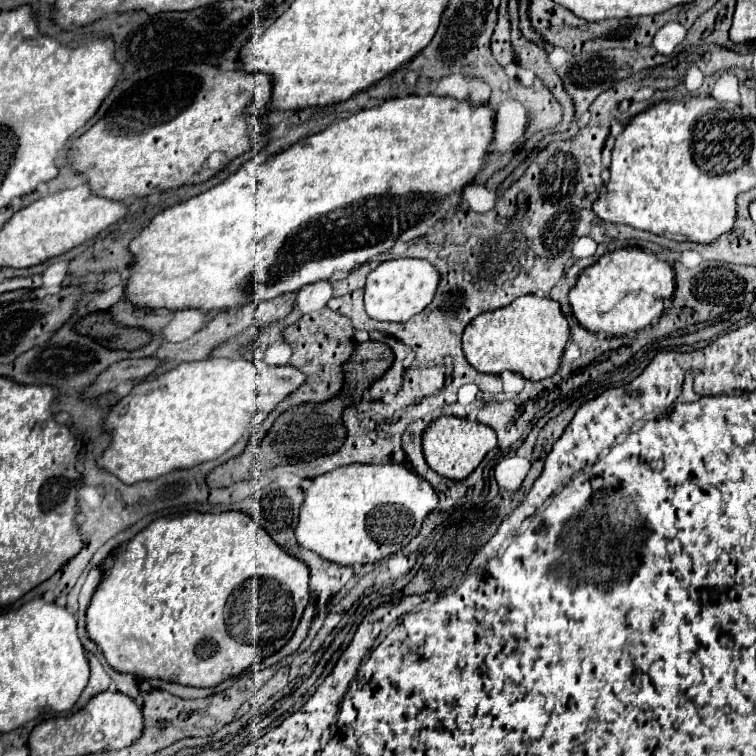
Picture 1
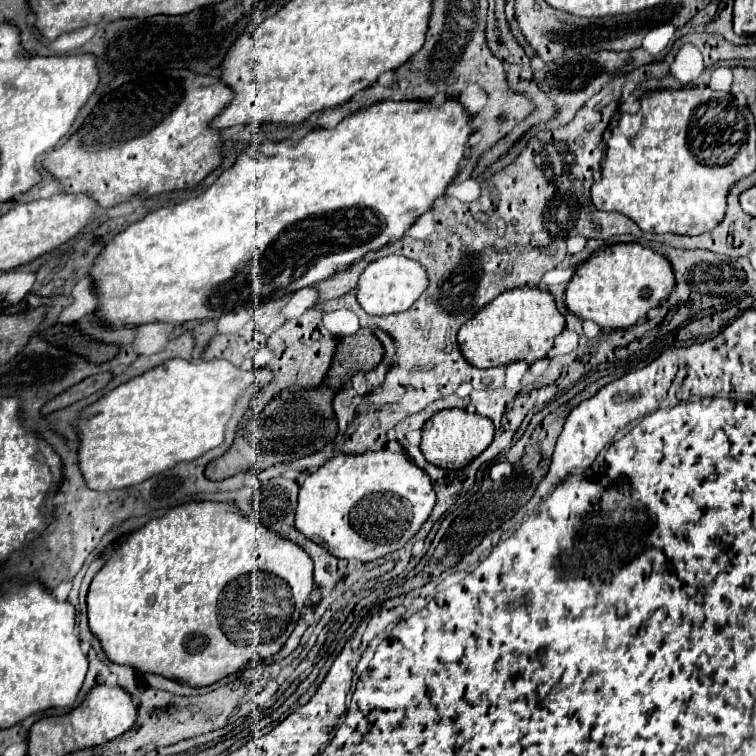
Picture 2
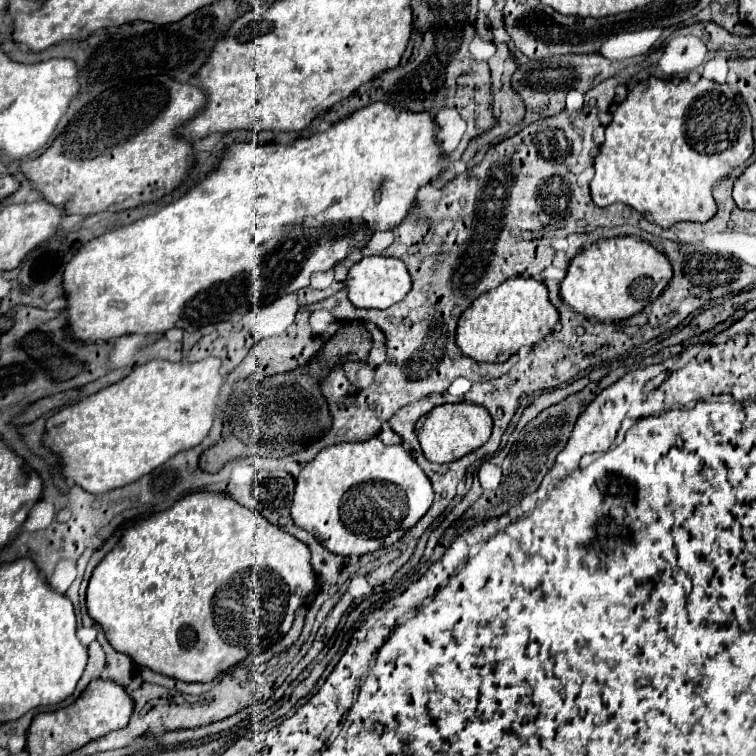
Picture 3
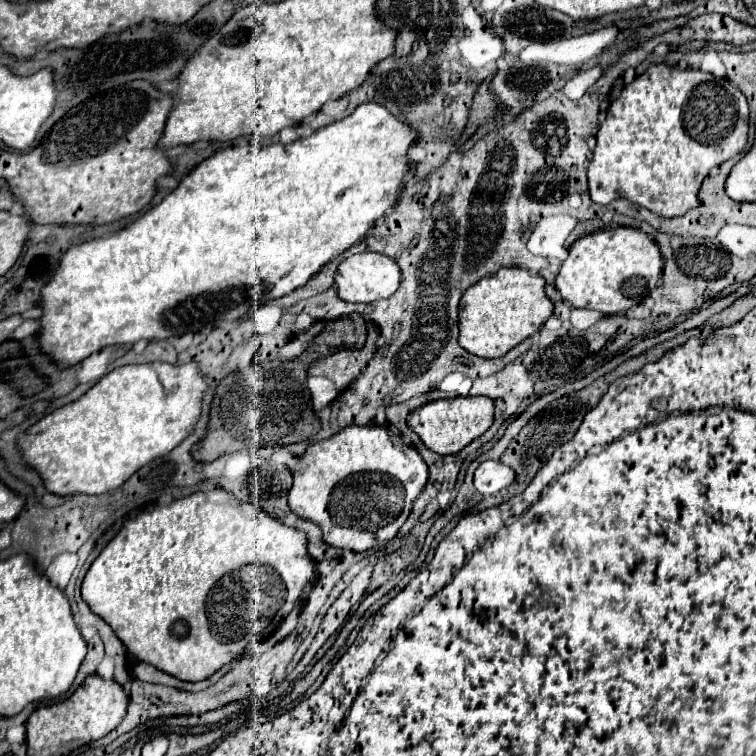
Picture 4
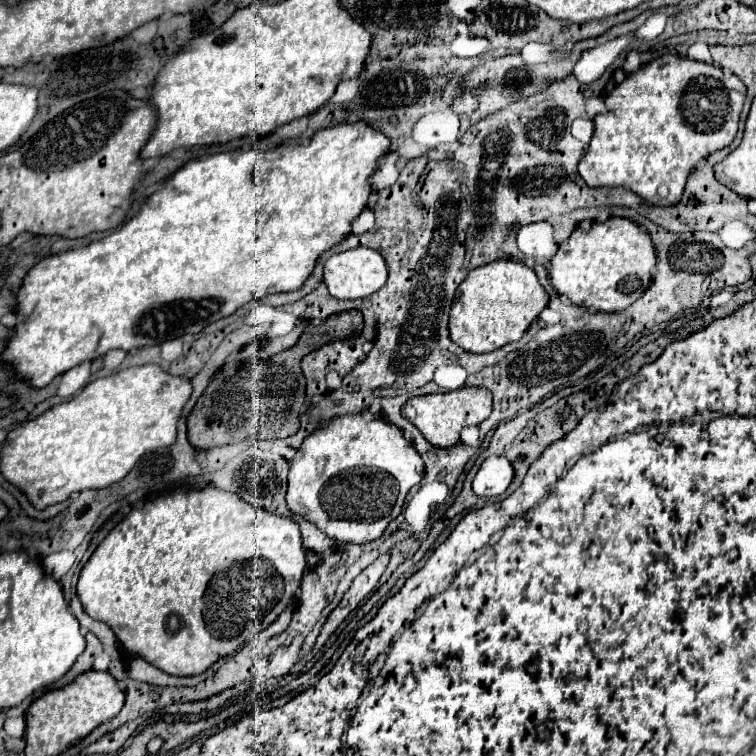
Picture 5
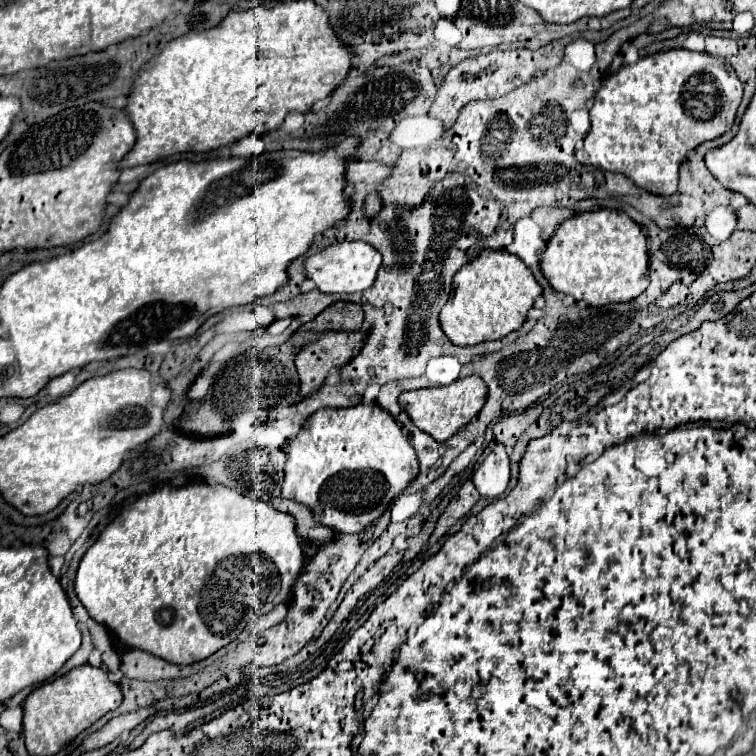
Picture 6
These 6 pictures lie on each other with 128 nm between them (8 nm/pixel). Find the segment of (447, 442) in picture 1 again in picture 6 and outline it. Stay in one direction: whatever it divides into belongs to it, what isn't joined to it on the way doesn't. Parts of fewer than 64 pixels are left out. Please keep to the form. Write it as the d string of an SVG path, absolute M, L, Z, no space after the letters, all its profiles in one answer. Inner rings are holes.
M476 374L458 378L446 386L406 390L398 396L398 404L404 408L404 412L408 412L408 416L414 420L414 424L436 440L448 440L454 432L458 432L462 426L466 426L474 416L478 416L484 402L486 402L486 384Z

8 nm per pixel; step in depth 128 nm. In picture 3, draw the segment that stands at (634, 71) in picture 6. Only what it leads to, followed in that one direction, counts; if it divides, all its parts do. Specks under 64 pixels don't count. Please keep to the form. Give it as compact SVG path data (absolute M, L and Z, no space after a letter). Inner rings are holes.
M648 78L630 88L626 100L616 106L606 126L606 140L600 146L600 156L594 160L596 174L590 182L590 194L598 206L610 206L614 202L628 204L662 228L670 228L682 220L706 222L716 214L716 202L712 198L716 180L744 164L752 156L752 150L752 116L742 96L734 94L726 84L706 78L694 84L686 78L678 84L672 80Z

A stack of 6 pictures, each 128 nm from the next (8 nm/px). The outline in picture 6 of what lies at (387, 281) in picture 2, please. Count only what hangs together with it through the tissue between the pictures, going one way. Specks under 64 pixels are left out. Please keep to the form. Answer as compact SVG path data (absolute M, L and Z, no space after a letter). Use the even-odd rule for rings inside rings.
M342 240L326 246L314 256L304 258L304 270L308 280L312 280L316 288L326 294L352 294L370 288L380 264L382 264L380 252L360 240Z

